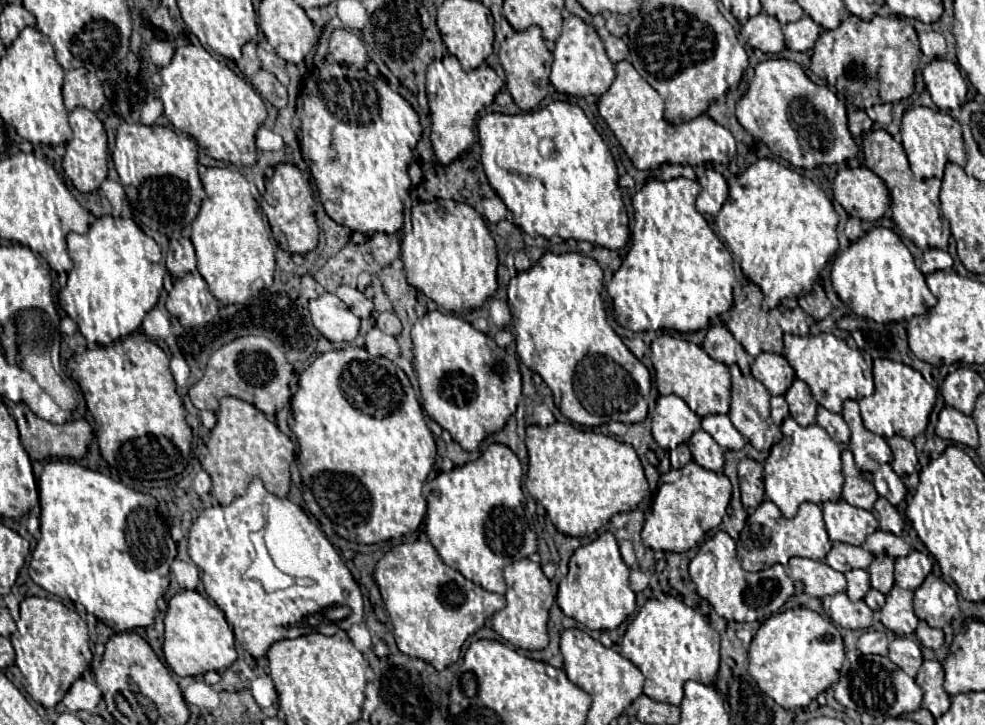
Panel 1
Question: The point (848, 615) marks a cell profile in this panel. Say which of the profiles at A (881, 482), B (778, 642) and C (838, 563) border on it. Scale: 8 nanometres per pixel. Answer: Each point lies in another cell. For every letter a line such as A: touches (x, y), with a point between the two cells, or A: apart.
A: apart
B: touches (833, 622)
C: apart

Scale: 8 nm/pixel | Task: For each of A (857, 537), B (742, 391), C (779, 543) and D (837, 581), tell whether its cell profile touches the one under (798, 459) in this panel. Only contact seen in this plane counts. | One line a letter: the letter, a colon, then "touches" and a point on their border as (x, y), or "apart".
A: touches (830, 501)
B: touches (777, 439)
C: touches (797, 510)
D: apart

